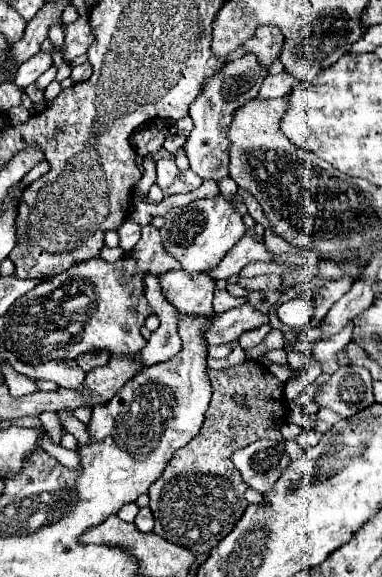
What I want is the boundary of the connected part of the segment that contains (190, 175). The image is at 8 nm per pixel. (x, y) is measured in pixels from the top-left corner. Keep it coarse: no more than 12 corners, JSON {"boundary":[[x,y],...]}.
{"boundary":[[192,170],[176,176],[176,182],[164,196],[194,192],[202,186],[202,178]]}

